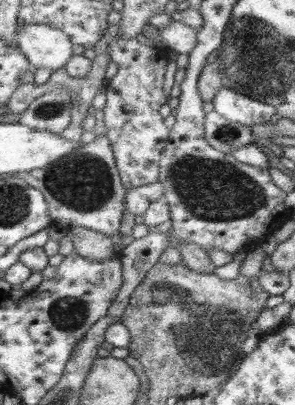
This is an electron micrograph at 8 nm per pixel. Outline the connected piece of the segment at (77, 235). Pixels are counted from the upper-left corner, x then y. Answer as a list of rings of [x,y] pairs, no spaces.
[[[77,227],[67,230],[67,235],[72,242],[73,250],[83,258],[102,261],[109,257],[115,257],[113,250],[113,239],[107,238],[105,234],[93,232],[89,228]]]

